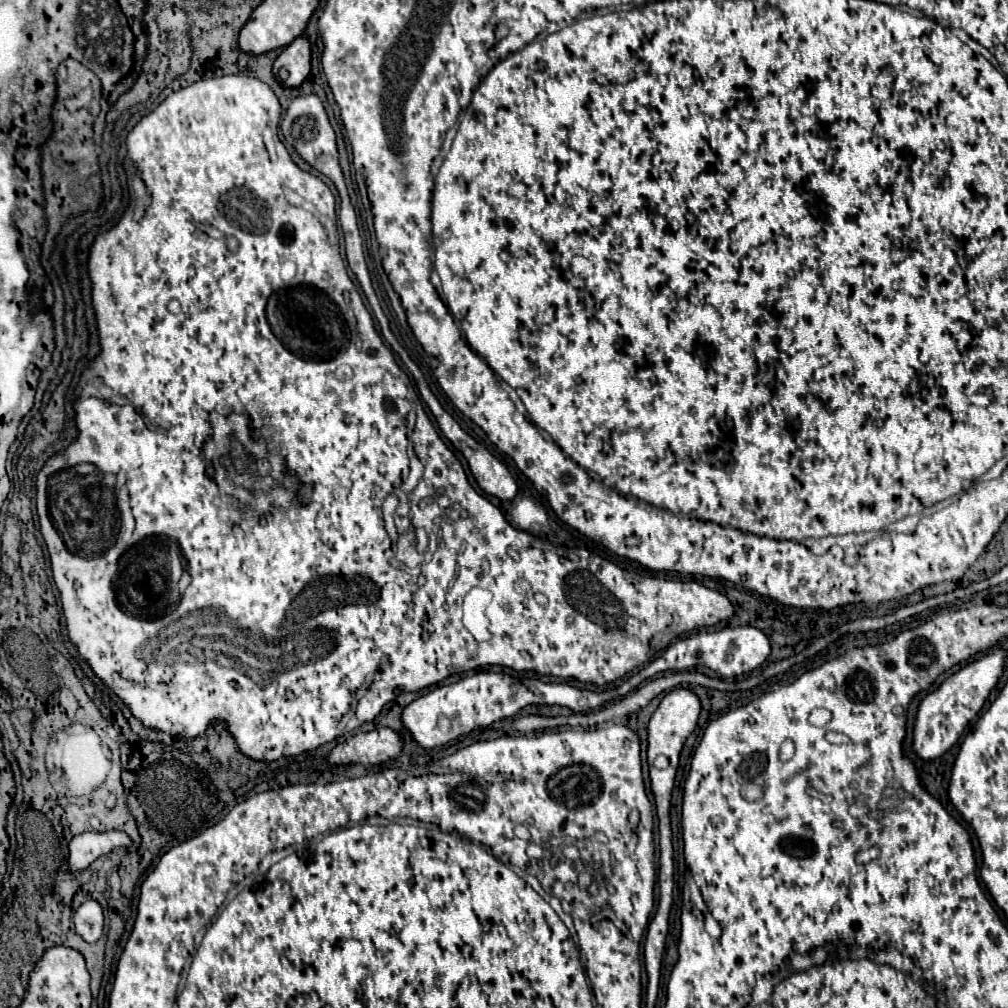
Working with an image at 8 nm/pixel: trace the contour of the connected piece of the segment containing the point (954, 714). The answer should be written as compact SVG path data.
M993 648L991 652L983 654L981 658L965 664L963 668L947 676L939 684L939 688L929 692L919 702L913 724L913 752L921 760L937 760L959 740L959 736L963 734L967 724L977 716L977 712L983 708L985 700L989 698L989 692L1003 674L1005 658L1007 658L1005 650Z

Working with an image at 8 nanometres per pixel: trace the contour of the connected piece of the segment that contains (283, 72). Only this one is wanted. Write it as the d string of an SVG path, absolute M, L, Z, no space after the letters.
M307 36L295 38L275 60L275 76L285 86L299 86L311 72L311 44Z

